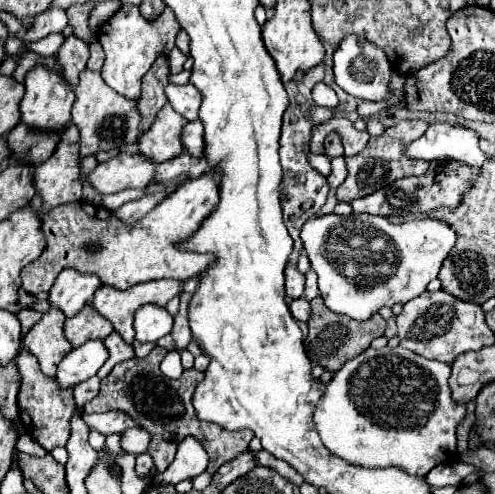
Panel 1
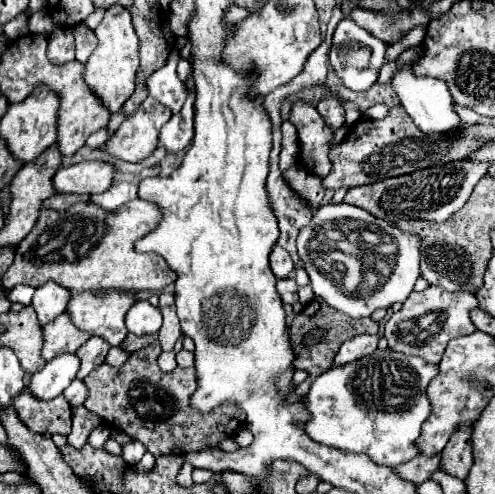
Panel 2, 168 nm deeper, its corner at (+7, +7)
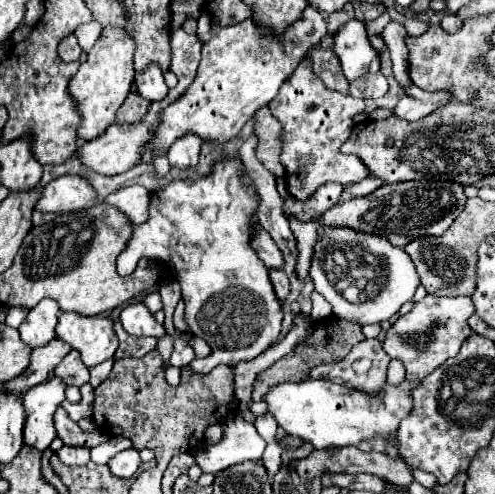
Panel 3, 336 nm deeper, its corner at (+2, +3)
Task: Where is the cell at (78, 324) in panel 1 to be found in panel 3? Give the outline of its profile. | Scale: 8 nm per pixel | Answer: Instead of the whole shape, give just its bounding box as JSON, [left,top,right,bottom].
[1,338,71,392]

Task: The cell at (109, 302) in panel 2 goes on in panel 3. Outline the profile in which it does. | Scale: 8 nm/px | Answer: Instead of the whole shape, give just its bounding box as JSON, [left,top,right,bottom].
[55,312,119,368]

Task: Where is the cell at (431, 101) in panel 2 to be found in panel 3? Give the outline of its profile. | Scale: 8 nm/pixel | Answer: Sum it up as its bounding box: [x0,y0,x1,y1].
[381,22,409,84]

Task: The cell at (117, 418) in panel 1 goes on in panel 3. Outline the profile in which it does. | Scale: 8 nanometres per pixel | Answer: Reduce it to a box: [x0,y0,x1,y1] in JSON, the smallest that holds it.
[57,446,89,466]

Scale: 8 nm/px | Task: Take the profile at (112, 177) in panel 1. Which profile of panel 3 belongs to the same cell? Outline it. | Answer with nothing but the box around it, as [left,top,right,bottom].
[35,176,95,212]

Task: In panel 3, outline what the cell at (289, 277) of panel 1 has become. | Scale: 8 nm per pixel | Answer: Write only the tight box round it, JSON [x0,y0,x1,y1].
[251,224,283,268]

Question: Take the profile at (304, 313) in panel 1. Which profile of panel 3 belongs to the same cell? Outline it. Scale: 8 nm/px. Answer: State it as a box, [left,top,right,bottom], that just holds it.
[269,270,289,300]

